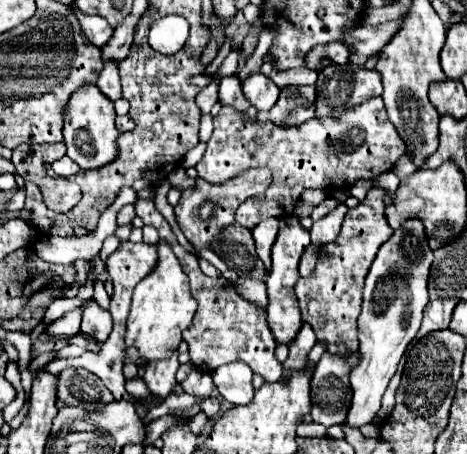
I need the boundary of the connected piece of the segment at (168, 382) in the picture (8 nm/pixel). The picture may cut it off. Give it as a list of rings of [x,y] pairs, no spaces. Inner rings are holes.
[[[178,354],[166,360],[150,362],[144,372],[144,382],[152,396],[166,398],[176,386],[176,370],[178,370]]]

